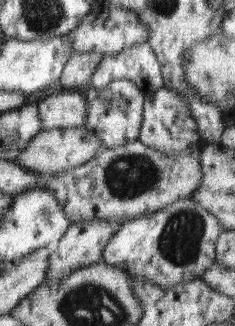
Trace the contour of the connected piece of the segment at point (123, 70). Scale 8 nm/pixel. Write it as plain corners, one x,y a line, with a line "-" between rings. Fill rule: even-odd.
148,43
137,44
120,54
103,55
91,78
91,88
106,89
112,81
130,80
146,92
164,86
164,79
155,52

